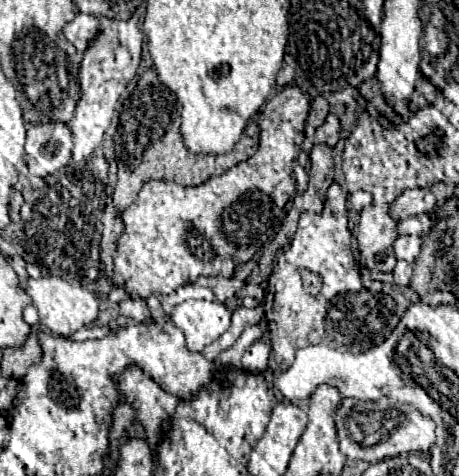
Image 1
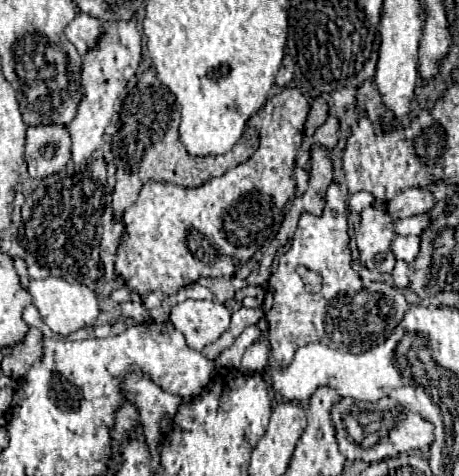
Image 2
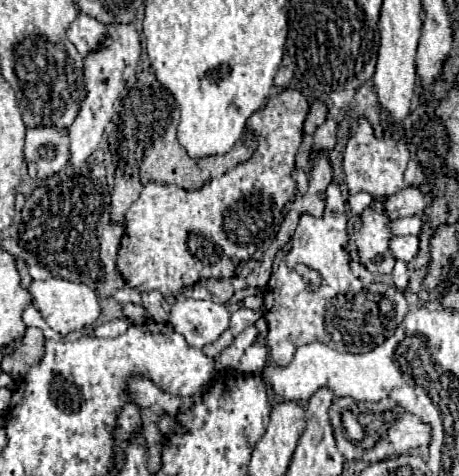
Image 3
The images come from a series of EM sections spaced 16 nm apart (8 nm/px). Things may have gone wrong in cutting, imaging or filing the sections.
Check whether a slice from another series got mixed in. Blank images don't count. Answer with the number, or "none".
none

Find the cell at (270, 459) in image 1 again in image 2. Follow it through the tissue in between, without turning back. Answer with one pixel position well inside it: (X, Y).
(271, 458)

